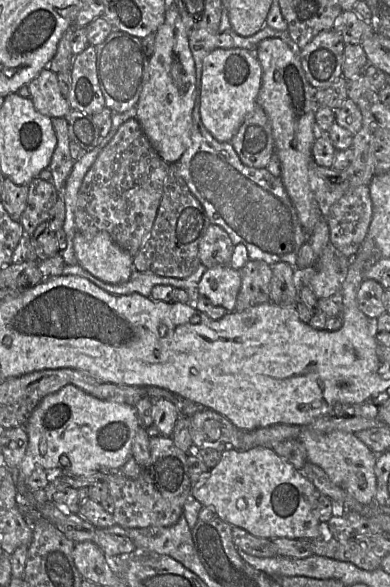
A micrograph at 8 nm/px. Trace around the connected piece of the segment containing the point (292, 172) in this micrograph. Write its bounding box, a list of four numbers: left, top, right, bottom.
[249,39,322,234]

